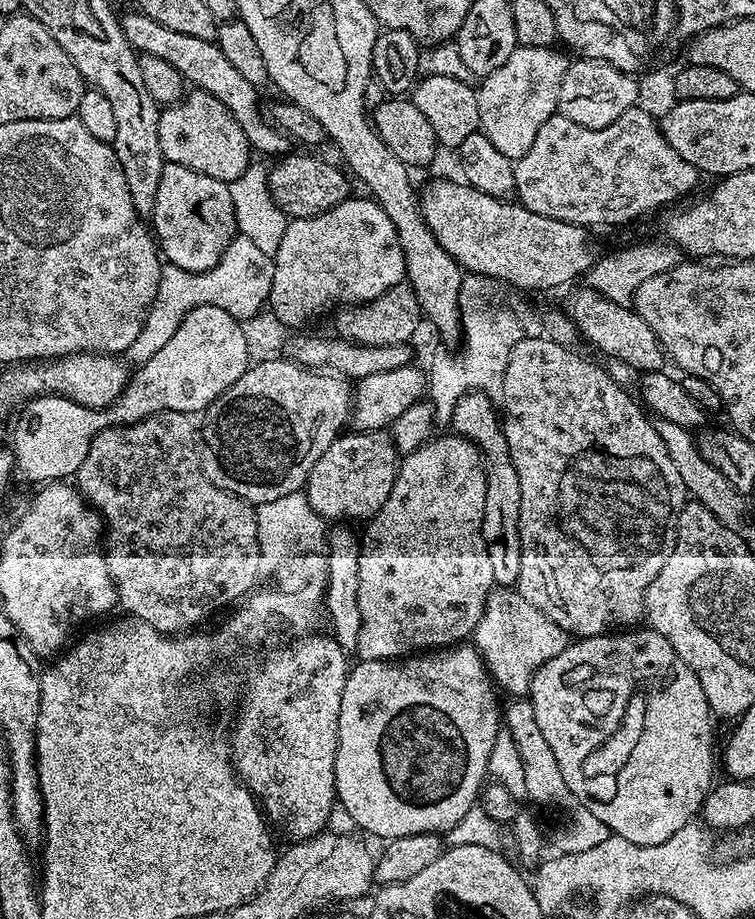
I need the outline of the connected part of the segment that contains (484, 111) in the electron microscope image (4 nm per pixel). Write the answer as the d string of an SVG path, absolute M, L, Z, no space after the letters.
M517 47L494 74L483 77L476 88L478 98L479 131L483 132L501 154L506 154L513 162L522 158L526 150L542 130L542 122L557 115L558 86L562 86L562 78L570 63L563 51L556 52L550 48Z

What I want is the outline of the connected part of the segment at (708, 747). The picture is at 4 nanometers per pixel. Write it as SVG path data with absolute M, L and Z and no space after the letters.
M620 630L615 634L605 634L602 636L586 636L569 643L568 647L562 650L550 662L546 662L532 676L530 699L534 706L534 718L538 722L538 727L542 730L542 735L546 738L546 743L550 745L550 750L554 750L554 759L558 761L558 767L562 770L562 779L565 780L570 794L579 807L584 808L598 822L606 822L609 833L614 836L626 838L626 842L634 842L638 846L658 846L658 842L666 842L673 834L678 834L682 826L693 823L692 816L701 811L704 807L704 799L714 787L712 771L718 768L718 756L712 753L712 720L714 713L708 707L706 694L702 690L702 682L678 658L674 646L662 638L662 634L645 630Z

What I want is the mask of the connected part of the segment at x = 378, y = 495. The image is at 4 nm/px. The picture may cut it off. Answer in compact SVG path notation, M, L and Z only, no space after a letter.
M353 431L352 436L341 434L334 443L314 462L314 470L310 470L306 485L306 495L310 506L319 516L328 522L353 522L361 520L367 522L382 510L382 502L390 498L390 490L394 490L394 478L398 467L398 453L387 431L358 432Z

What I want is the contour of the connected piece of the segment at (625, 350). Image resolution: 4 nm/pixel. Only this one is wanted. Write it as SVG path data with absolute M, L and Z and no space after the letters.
M587 286L581 288L581 292L573 298L572 310L570 309L572 323L581 337L585 336L598 351L605 352L608 358L620 360L637 373L665 371L664 348L658 342L654 330L646 326L646 318L639 316L635 307L610 302L610 298L598 294Z

